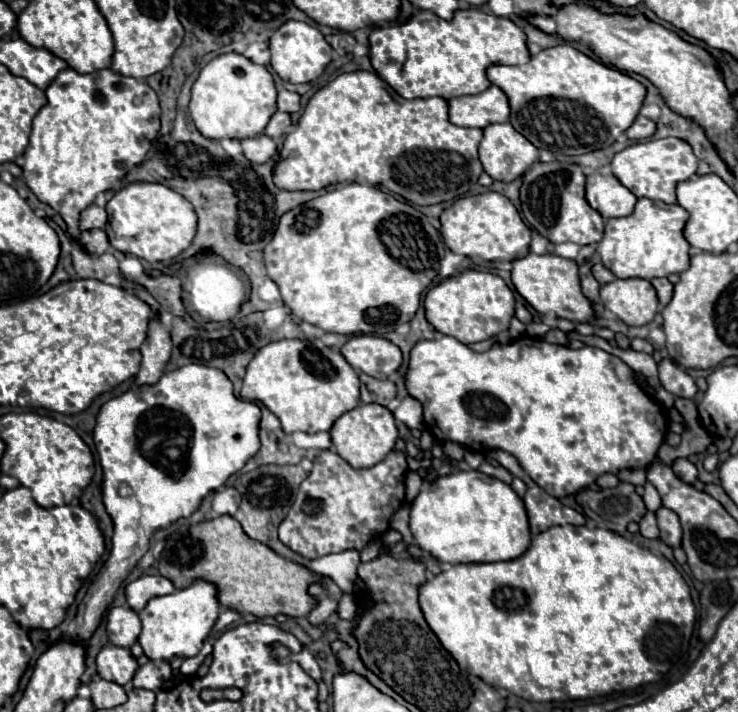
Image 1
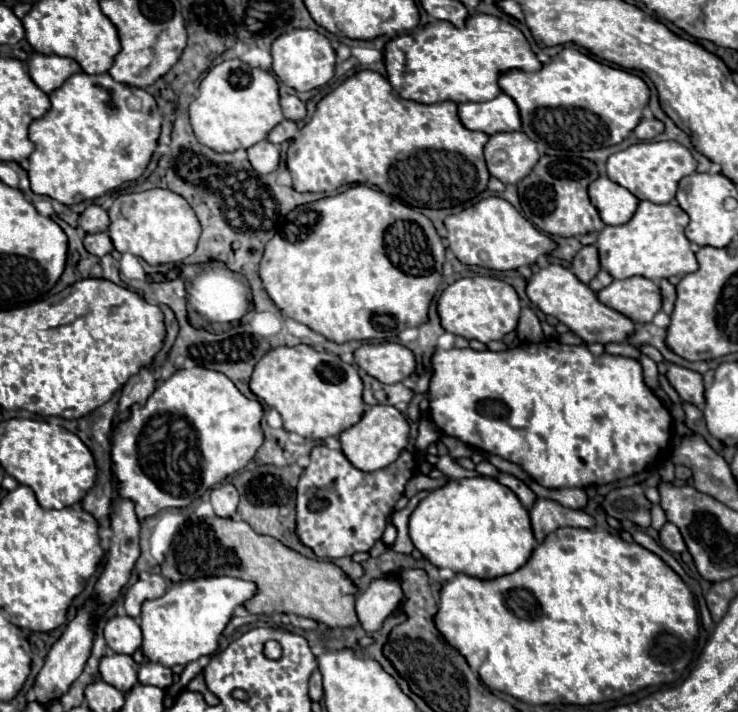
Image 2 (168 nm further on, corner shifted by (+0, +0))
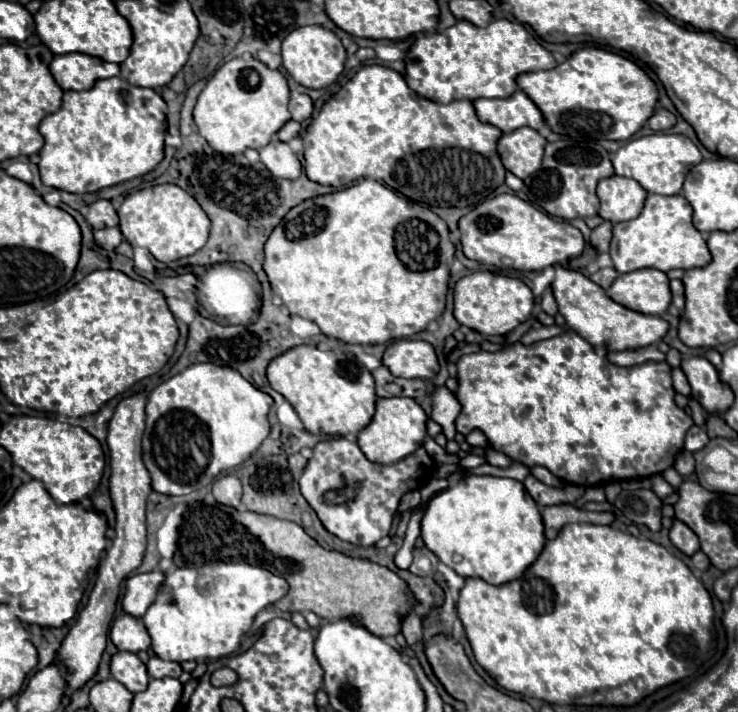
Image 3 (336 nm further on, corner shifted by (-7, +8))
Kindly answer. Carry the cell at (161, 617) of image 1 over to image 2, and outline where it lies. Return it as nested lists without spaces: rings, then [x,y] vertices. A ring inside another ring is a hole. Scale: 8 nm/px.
[[[214,576],[214,578],[196,578],[172,582],[164,596],[148,600],[142,604],[140,628],[142,628],[142,652],[150,662],[162,666],[186,666],[188,662],[198,660],[200,656],[212,656],[218,650],[220,636],[226,624],[232,620],[234,610],[244,606],[258,592],[258,586],[248,580],[232,576]]]

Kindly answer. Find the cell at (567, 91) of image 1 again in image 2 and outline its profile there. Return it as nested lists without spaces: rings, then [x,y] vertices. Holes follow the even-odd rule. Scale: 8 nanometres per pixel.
[[[564,48],[538,72],[510,70],[502,74],[500,88],[518,104],[522,116],[522,132],[526,136],[530,136],[538,144],[546,144],[548,148],[570,152],[584,152],[620,144],[638,126],[642,110],[650,100],[650,88],[642,78],[622,68],[602,64],[574,48]]]

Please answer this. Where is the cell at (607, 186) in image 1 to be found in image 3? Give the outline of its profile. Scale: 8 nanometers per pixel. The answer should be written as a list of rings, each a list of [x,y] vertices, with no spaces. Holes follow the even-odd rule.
[[[613,174],[609,178],[599,180],[597,196],[601,200],[599,216],[615,224],[637,218],[643,210],[647,192],[635,180]]]

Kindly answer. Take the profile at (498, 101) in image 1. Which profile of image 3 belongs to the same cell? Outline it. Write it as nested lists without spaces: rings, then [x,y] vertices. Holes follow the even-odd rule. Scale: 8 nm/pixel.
[[[515,90],[509,98],[479,98],[473,106],[481,122],[493,124],[501,132],[513,132],[523,126],[539,130],[545,124],[539,108],[521,90]]]

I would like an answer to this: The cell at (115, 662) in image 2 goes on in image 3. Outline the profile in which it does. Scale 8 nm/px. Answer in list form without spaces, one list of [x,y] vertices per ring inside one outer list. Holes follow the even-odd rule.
[[[117,652],[111,660],[111,676],[119,680],[129,692],[141,692],[149,684],[145,664],[133,652]]]

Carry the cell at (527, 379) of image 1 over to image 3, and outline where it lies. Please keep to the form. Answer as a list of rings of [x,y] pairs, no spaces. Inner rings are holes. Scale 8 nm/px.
[[[569,330],[561,336],[525,346],[511,344],[501,352],[471,352],[457,360],[457,400],[461,414],[455,420],[457,432],[469,434],[479,428],[489,444],[525,466],[545,466],[563,482],[577,486],[593,486],[611,478],[647,478],[661,474],[673,466],[675,456],[683,448],[685,432],[693,426],[673,400],[671,366],[667,362],[645,362],[621,368],[595,354],[593,346],[577,332]]]

